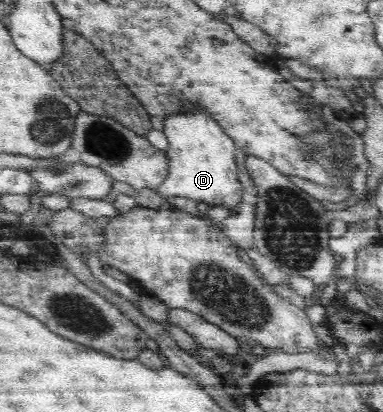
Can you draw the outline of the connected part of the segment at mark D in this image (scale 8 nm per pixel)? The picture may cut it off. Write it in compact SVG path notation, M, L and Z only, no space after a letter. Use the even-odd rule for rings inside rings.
M196 108L194 112L165 117L163 124L163 132L168 138L168 149L164 152L168 154L169 169L168 177L157 189L160 197L187 197L192 201L207 203L211 207L224 206L231 212L240 203L248 200L242 184L238 181L238 147L216 120Z

